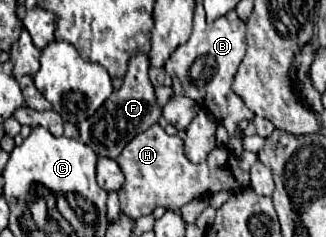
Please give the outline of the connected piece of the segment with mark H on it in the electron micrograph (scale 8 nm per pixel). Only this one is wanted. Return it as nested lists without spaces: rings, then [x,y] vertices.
[[[153,124],[149,130],[137,134],[115,160],[125,174],[125,184],[119,188],[121,212],[131,218],[151,214],[157,206],[165,206],[167,210],[179,212],[181,206],[199,196],[215,194],[219,190],[237,192],[241,188],[247,188],[249,184],[249,172],[243,172],[239,168],[237,158],[229,150],[217,146],[209,154],[207,162],[191,164],[185,158],[183,140],[179,136],[165,134],[159,124]]]

